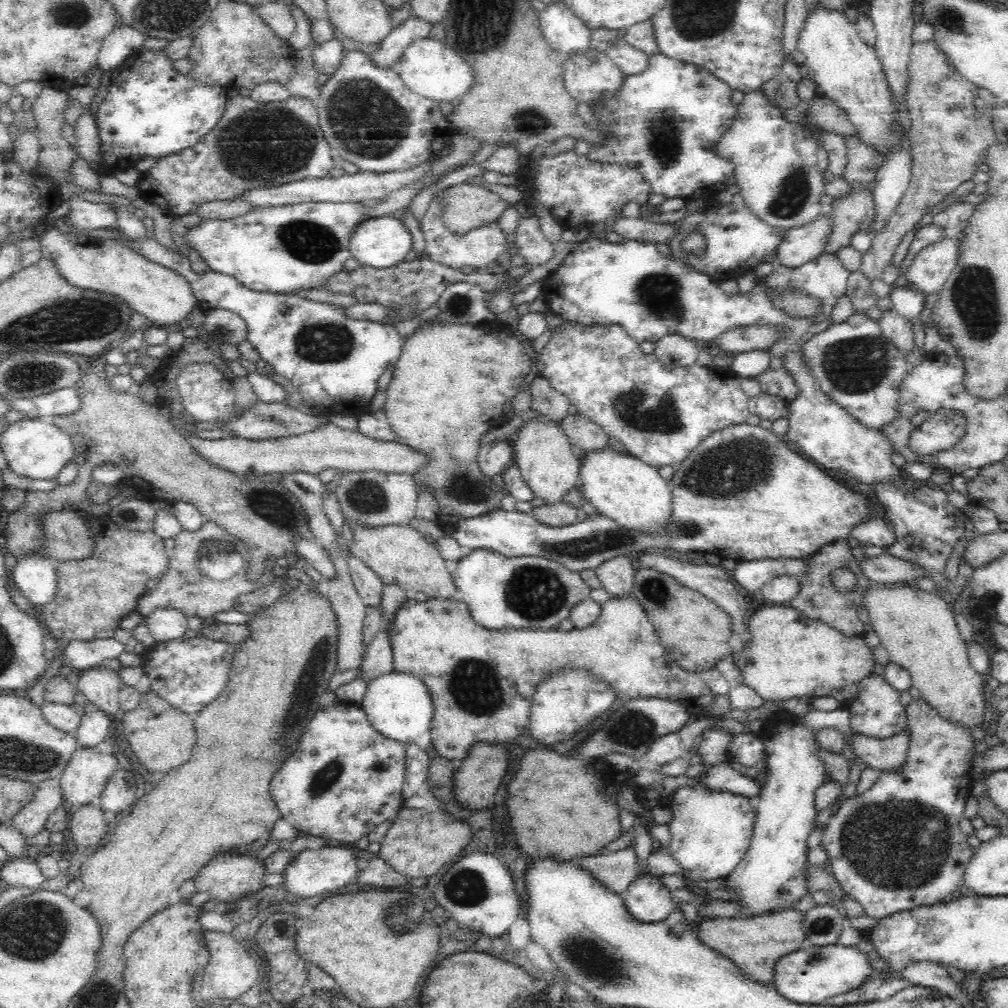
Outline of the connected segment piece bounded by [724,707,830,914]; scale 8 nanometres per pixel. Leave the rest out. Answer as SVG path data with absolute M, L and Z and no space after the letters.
M779 708L768 719L764 719L755 733L764 743L766 769L763 782L760 782L759 803L754 808L753 838L746 856L732 874L724 878L724 888L734 888L738 902L742 904L742 912L746 914L775 913L795 909L806 889L805 866L807 862L806 842L810 832L815 828L818 810L814 807L815 790L830 780L827 776L826 764L817 755L819 747L815 731L803 725L803 716L792 714L789 710Z

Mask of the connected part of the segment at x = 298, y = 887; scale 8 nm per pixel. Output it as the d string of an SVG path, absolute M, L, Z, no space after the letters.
M329 844L320 850L302 850L298 854L293 854L288 859L288 866L280 873L284 875L281 887L284 890L300 896L300 898L310 898L323 892L336 891L345 884L354 882L358 877L359 871L356 868L355 850L350 846Z

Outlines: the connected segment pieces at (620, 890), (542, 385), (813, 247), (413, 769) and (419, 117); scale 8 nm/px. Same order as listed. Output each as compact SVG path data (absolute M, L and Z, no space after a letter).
M634 846L584 858L580 866L618 895L624 894L628 885L642 874Z
M534 375L528 385L532 395L531 411L553 422L567 416L569 399L553 390L546 378Z
M820 214L814 222L786 229L784 238L774 250L774 256L779 262L775 263L776 266L796 268L820 256L826 246L830 228L832 221L826 217L826 214Z
M408 743L404 747L406 747L404 750L406 770L401 794L406 800L414 794L425 791L425 780L429 770L429 754L415 743Z
M355 50L345 52L338 70L332 74L328 83L321 86L321 93L315 103L319 125L330 145L332 156L354 164L360 171L386 173L422 165L448 145L456 134L451 122L442 113L439 102L412 92L396 71L378 69L374 63L370 63L367 54L356 53Z

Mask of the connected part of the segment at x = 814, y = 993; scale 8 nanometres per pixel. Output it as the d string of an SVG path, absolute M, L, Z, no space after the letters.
M805 939L801 948L776 960L773 984L790 1002L817 1005L826 998L854 990L862 981L867 980L867 976L872 975L869 973L870 963L866 960L866 954L858 948L838 943L816 946Z

